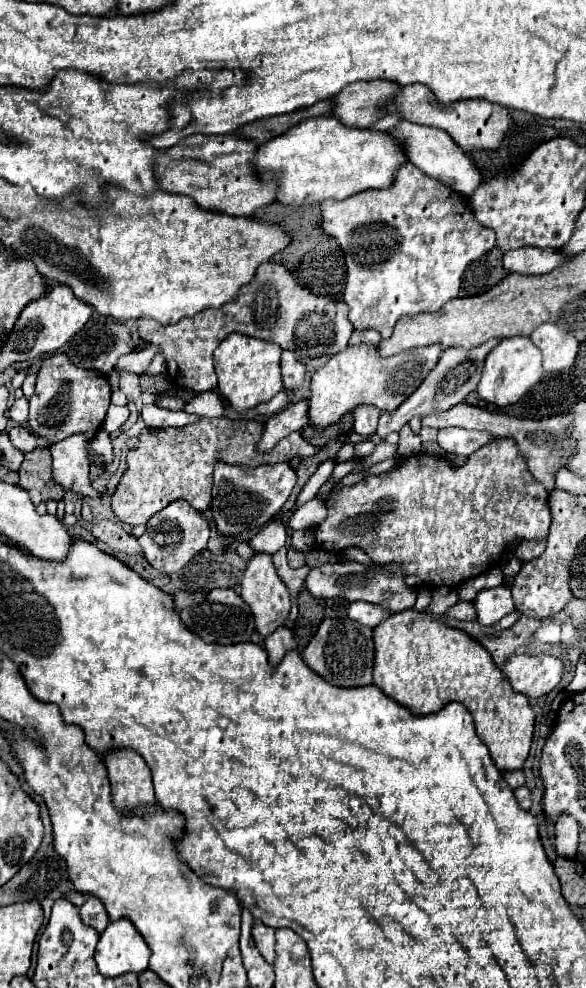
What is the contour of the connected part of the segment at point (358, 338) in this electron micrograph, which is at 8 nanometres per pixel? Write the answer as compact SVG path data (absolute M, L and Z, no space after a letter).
M370 328L370 330L354 330L354 338L350 338L350 344L378 344L382 340L380 332Z

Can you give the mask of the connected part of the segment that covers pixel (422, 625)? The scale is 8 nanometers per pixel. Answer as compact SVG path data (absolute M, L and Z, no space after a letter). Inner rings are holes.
M404 610L392 614L380 626L374 628L374 684L400 706L410 708L414 714L432 714L442 710L450 702L460 702L472 710L476 732L486 742L490 756L500 772L520 770L528 758L532 734L534 734L534 710L524 694L512 690L512 686L504 680L504 674L482 646L456 628L448 628L446 624L432 618L432 614L422 614L416 610Z

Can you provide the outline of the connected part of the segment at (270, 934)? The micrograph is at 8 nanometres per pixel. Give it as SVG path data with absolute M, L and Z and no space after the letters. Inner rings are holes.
M254 922L252 936L254 936L254 942L256 942L260 954L270 964L274 964L274 930L272 928L266 928L262 922Z

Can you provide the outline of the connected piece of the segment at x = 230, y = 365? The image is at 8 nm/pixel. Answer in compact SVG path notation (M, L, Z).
M230 334L214 350L218 392L238 412L246 412L258 406L260 402L272 400L284 388L282 376L280 376L280 354L282 354L282 348L278 348L278 344L274 342L248 338L242 334Z

